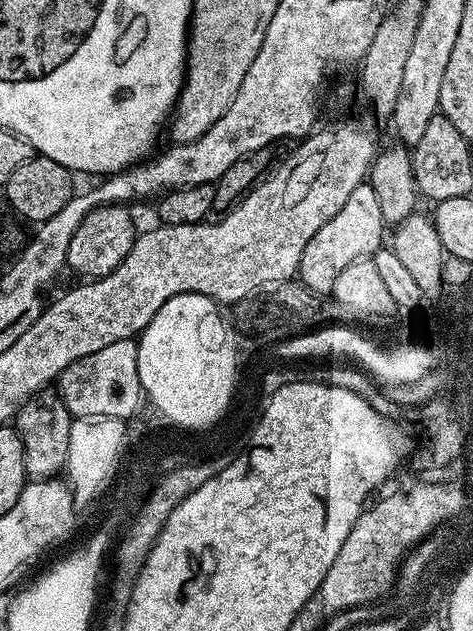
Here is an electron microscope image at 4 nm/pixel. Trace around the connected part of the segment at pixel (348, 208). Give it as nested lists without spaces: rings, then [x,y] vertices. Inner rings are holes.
[[[364,181],[353,189],[353,193],[341,205],[337,217],[325,221],[317,233],[313,233],[305,253],[301,253],[298,278],[303,279],[302,286],[316,293],[330,293],[341,271],[350,263],[374,256],[384,246],[383,230],[385,224],[381,217],[381,204],[377,202],[377,193],[373,193],[370,182]]]

